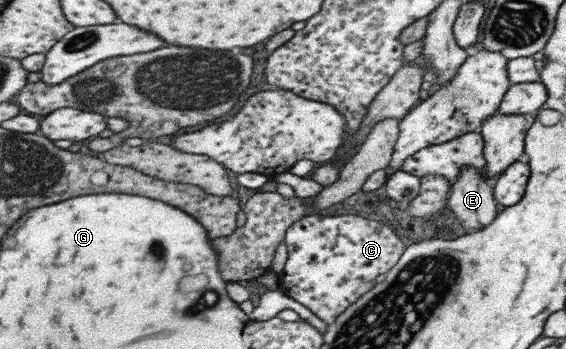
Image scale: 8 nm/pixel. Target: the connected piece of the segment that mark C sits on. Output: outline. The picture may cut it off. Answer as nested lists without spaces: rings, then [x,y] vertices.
[[[309,214],[289,227],[284,240],[288,258],[279,276],[280,289],[310,309],[328,325],[376,284],[375,277],[387,274],[399,261],[405,249],[402,237],[397,236],[389,226],[352,214],[339,216]]]

